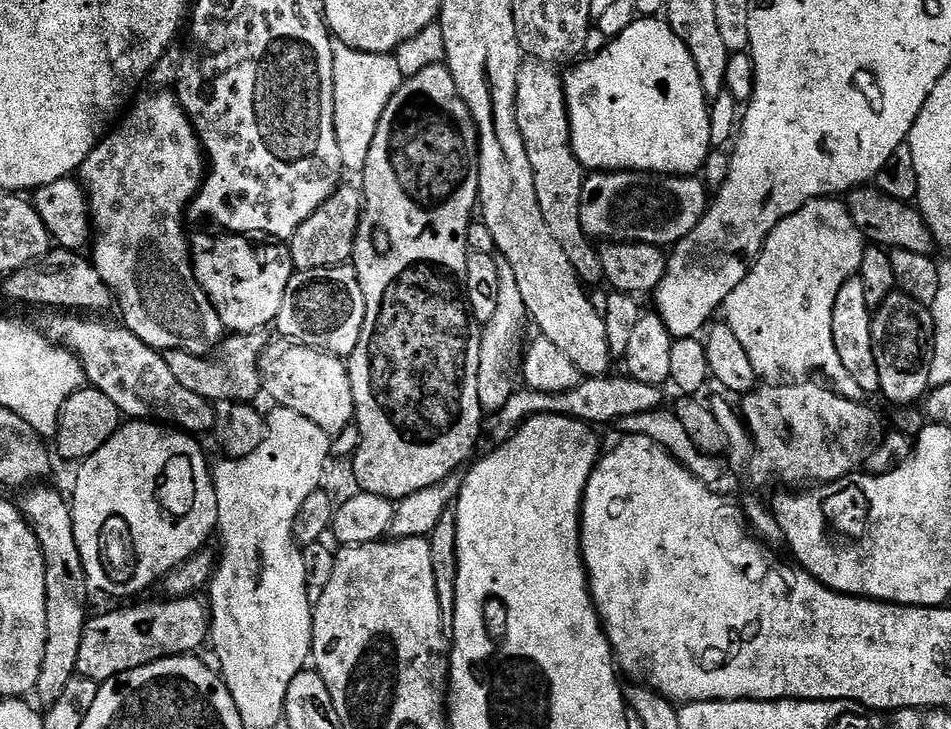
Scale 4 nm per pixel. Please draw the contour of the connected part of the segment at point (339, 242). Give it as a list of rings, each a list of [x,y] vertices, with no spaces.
[[[340,185],[289,239],[293,267],[297,271],[341,267],[351,261],[356,233],[363,215],[363,193],[359,187]]]

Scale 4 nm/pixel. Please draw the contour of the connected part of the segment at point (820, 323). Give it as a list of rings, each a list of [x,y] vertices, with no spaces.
[[[836,198],[812,200],[774,226],[755,264],[726,298],[722,309],[723,319],[742,341],[757,377],[776,382],[781,378],[808,378],[819,368],[840,368],[832,329],[834,302],[838,302],[838,290],[844,283],[859,273],[865,247],[866,238],[850,218],[847,207]]]

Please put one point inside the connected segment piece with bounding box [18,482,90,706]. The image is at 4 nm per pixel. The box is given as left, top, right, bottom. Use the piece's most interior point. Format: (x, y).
(49, 514)

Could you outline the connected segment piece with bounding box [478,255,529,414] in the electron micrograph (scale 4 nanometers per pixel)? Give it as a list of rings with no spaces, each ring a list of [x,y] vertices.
[[[501,255],[496,256],[498,266],[498,307],[494,310],[494,318],[483,325],[480,338],[480,361],[478,362],[478,402],[485,413],[491,414],[502,410],[506,402],[510,402],[512,393],[517,391],[518,384],[512,381],[512,371],[518,368],[518,352],[520,346],[520,323],[529,319],[528,304],[522,302],[520,280],[514,278],[512,264],[506,262]]]

